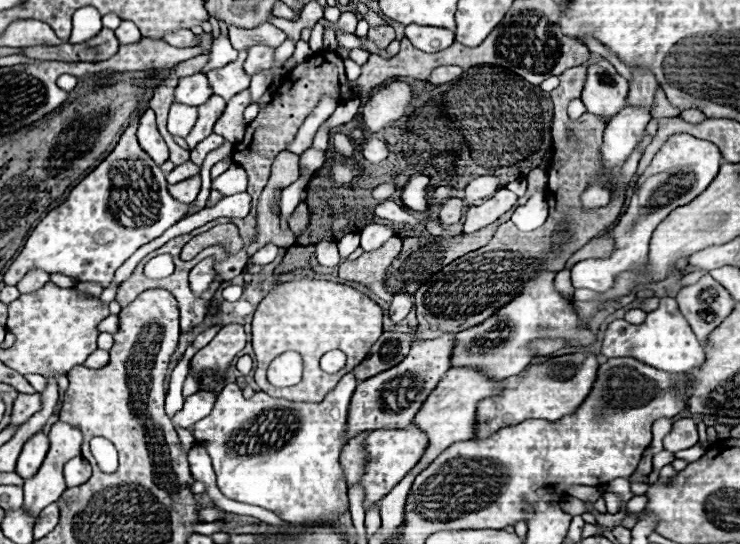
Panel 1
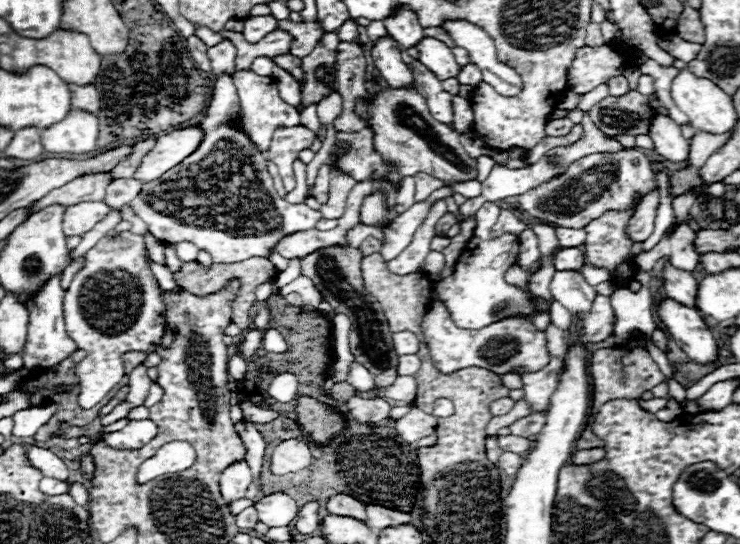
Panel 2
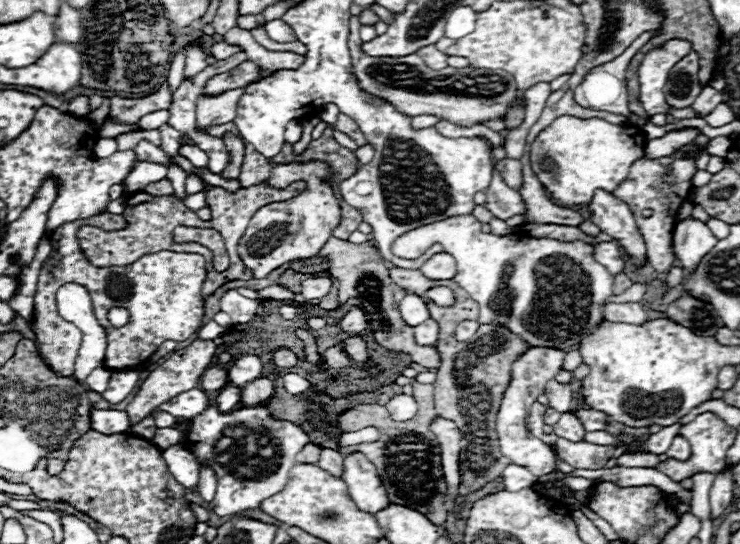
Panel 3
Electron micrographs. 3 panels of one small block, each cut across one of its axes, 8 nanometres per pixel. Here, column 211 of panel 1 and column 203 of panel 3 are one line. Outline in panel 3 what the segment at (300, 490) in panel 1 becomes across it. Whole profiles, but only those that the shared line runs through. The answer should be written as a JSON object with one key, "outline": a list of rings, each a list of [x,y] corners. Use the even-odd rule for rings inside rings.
{"outline":[[[210,406],[204,414],[196,416],[190,420],[190,434],[186,438],[186,446],[194,456],[208,458],[218,474],[218,486],[212,504],[212,510],[218,516],[234,516],[234,514],[244,514],[250,510],[260,508],[262,500],[266,500],[272,494],[278,494],[282,488],[286,488],[288,482],[288,468],[296,466],[296,454],[304,448],[304,442],[308,442],[308,434],[302,432],[292,422],[286,420],[276,420],[268,414],[264,406],[254,406],[254,408],[236,408],[228,414],[220,412],[218,408]]]}

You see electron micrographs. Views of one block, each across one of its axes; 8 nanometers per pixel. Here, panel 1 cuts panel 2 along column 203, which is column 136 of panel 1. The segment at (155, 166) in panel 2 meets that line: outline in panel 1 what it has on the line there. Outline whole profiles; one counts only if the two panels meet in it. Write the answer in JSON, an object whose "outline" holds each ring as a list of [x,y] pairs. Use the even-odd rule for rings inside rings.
{"outline":[[[148,108],[142,118],[140,118],[140,126],[136,132],[138,144],[142,146],[142,150],[160,166],[168,160],[168,146],[164,144],[158,128],[156,128],[156,120],[154,120],[154,112]]]}

